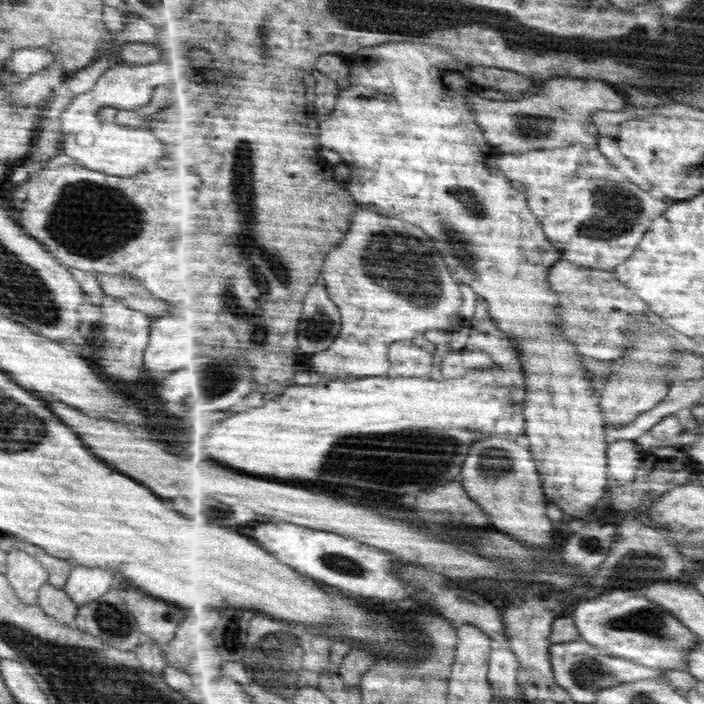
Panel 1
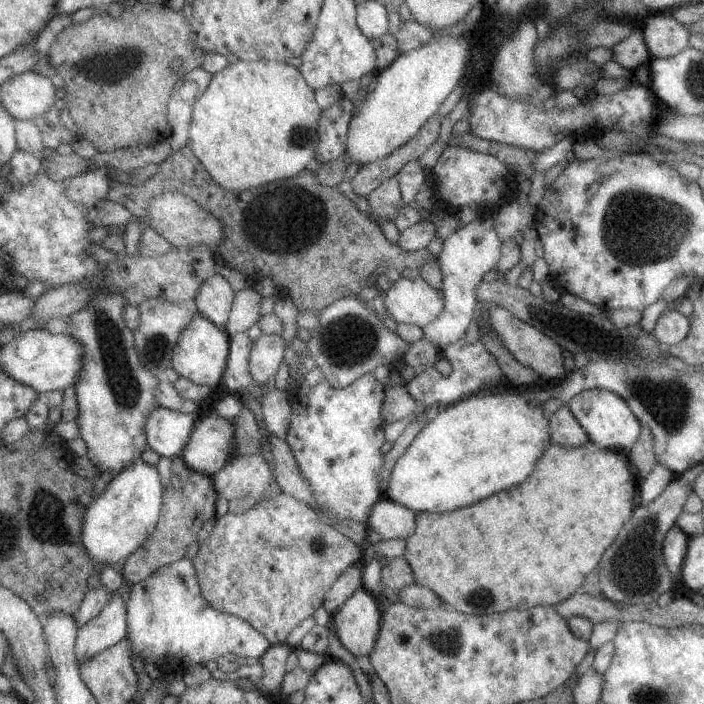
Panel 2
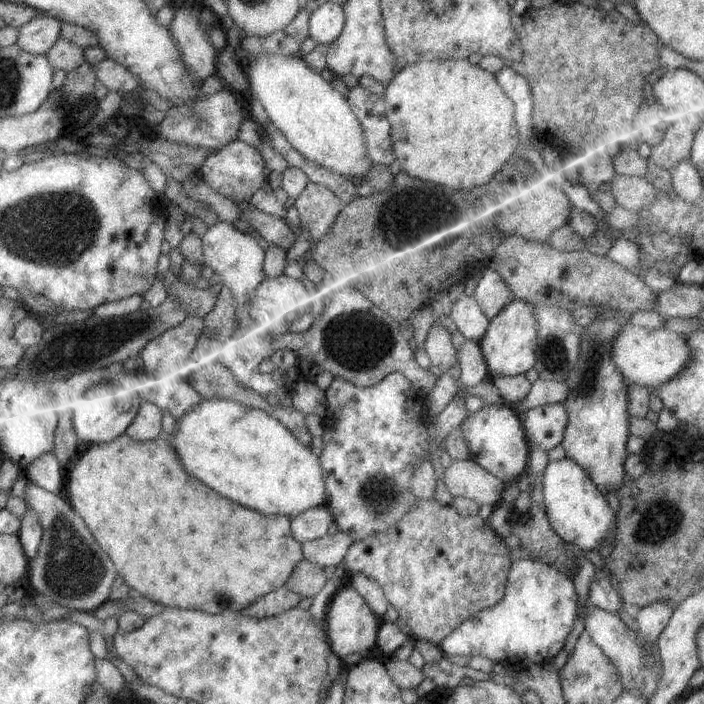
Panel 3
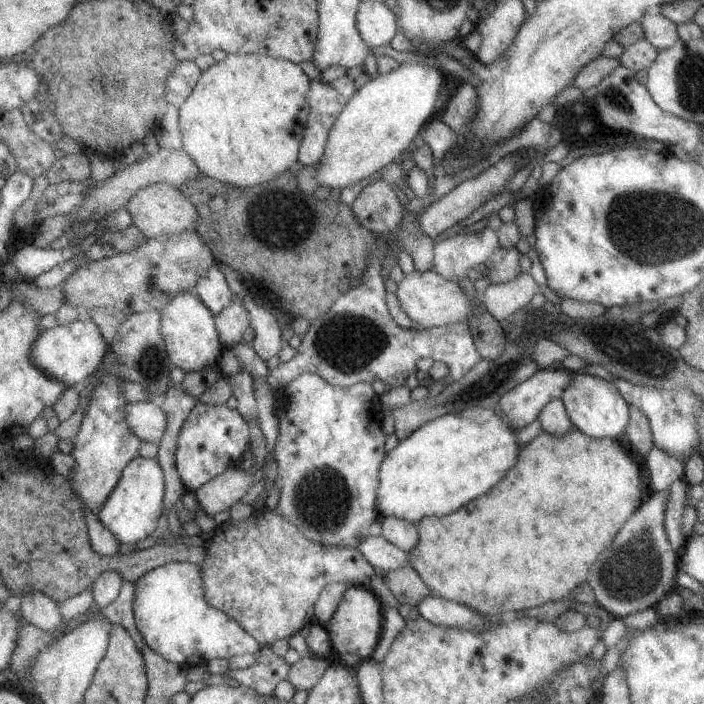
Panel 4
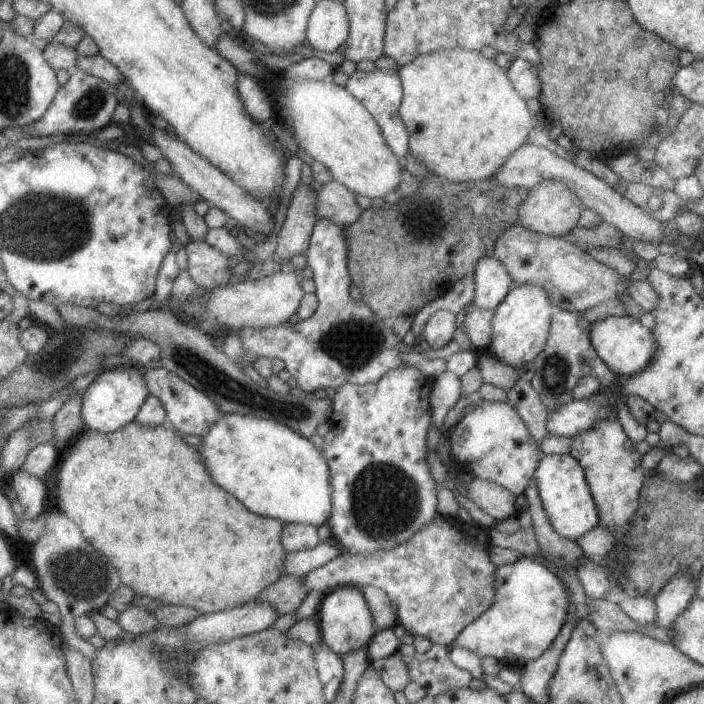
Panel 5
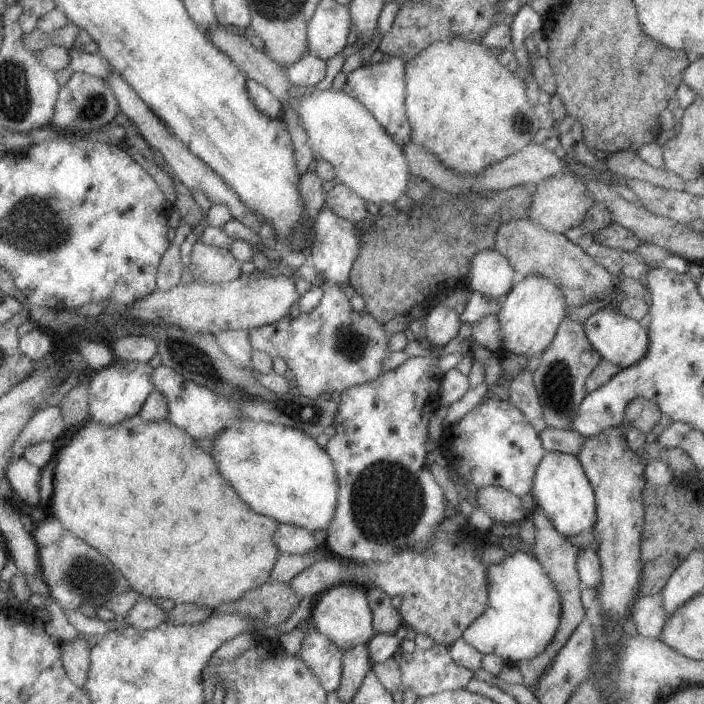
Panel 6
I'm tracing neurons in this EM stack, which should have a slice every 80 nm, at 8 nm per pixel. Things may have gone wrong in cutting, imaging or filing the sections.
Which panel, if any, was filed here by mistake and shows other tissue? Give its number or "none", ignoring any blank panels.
1

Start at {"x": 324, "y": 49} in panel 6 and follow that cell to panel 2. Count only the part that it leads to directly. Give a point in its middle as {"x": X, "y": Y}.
{"x": 373, "y": 20}

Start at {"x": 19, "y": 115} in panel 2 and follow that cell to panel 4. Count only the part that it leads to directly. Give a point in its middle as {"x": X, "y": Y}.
{"x": 9, "y": 86}

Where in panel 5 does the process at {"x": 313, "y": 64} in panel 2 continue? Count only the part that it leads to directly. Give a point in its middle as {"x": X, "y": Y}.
{"x": 365, "y": 2}

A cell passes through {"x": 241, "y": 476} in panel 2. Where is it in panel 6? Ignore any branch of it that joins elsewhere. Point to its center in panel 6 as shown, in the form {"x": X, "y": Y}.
{"x": 501, "y": 506}

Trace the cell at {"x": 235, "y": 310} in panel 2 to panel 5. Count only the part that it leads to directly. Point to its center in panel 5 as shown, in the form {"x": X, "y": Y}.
{"x": 477, "y": 325}

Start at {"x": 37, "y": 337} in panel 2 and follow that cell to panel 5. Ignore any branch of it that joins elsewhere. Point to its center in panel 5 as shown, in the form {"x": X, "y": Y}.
{"x": 626, "y": 347}

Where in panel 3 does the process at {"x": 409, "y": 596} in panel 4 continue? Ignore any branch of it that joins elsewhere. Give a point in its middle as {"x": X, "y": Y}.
{"x": 306, "y": 580}

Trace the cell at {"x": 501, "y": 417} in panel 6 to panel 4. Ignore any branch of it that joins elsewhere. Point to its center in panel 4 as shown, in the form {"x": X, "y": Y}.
{"x": 212, "y": 440}

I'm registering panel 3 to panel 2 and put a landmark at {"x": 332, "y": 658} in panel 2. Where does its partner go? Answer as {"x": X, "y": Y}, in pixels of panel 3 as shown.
{"x": 374, "y": 657}

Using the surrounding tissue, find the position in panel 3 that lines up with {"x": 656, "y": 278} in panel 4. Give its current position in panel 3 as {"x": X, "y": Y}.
{"x": 44, "y": 279}

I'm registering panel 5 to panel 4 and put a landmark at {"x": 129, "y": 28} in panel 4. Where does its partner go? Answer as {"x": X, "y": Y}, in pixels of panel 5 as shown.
{"x": 574, "y": 28}

